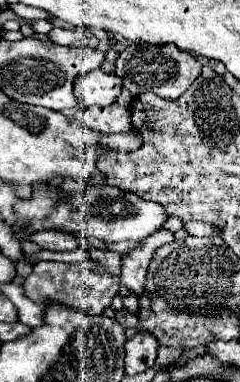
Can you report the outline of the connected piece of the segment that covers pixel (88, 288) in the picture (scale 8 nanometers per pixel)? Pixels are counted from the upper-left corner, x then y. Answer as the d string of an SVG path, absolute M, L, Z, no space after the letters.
M40 261L32 267L32 273L28 275L24 283L24 293L34 303L42 305L46 301L58 301L70 307L76 307L82 313L88 315L100 315L104 307L108 307L118 293L118 281L98 263L88 261L88 265L76 265L76 263L58 263L58 261Z

